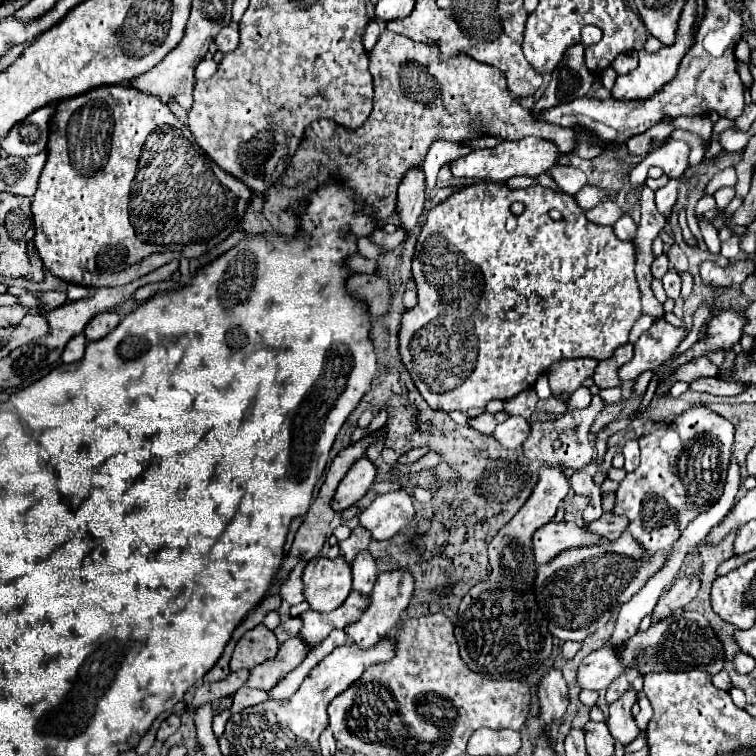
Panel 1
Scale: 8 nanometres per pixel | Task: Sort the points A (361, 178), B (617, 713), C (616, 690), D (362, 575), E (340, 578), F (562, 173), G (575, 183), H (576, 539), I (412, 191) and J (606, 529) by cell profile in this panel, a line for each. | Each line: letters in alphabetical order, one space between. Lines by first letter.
A
B
C
D
E
F G
H
I
J

